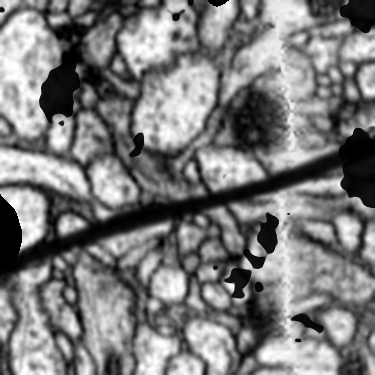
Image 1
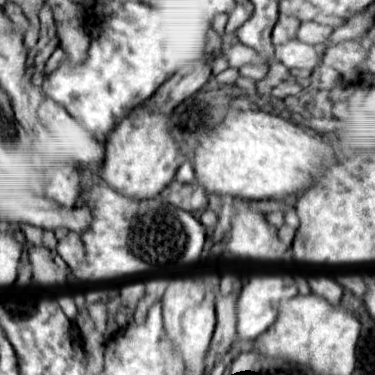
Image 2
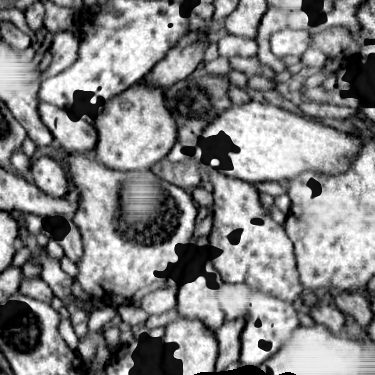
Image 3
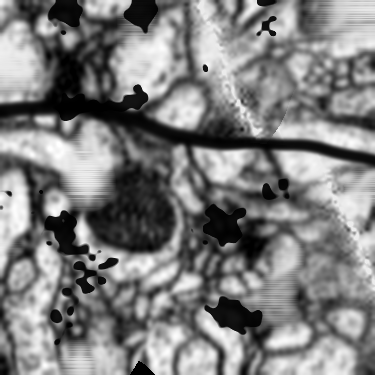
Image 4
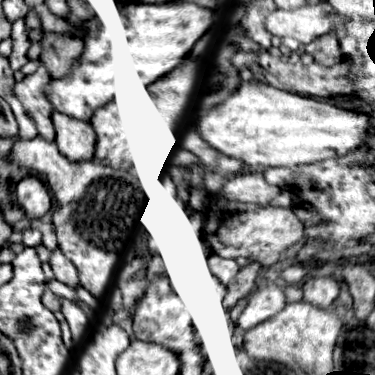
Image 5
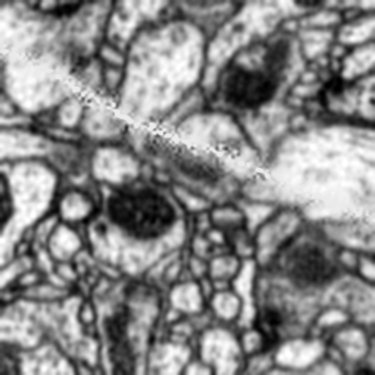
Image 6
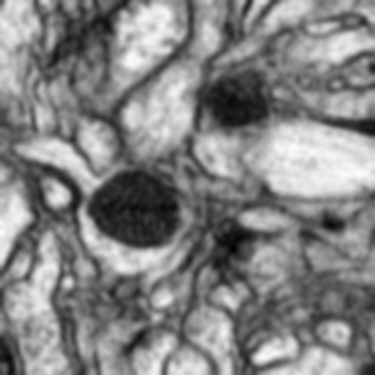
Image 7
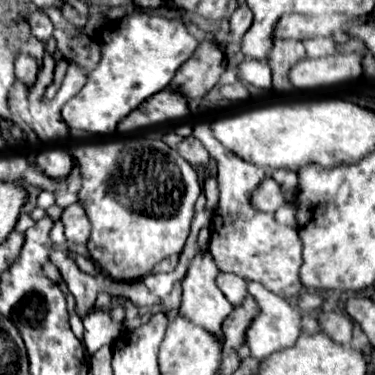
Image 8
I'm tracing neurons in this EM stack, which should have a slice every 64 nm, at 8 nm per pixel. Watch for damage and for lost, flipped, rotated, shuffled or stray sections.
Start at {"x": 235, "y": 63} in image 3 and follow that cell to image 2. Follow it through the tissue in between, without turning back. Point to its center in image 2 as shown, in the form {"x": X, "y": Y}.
{"x": 258, "y": 72}

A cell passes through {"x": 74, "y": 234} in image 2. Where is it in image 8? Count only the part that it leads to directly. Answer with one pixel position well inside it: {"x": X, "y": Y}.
{"x": 77, "y": 222}

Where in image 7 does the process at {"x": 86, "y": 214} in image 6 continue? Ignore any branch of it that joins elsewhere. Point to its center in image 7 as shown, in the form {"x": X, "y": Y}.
{"x": 57, "y": 196}

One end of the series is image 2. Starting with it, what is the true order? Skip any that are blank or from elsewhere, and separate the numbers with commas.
2, 3, 8, 5, 7, 4, 1, 6

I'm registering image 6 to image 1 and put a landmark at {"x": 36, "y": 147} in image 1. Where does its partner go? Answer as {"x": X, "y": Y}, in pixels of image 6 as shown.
{"x": 37, "y": 127}

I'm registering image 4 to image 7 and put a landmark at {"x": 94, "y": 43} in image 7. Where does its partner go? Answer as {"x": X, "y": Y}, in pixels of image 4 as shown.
{"x": 90, "y": 82}

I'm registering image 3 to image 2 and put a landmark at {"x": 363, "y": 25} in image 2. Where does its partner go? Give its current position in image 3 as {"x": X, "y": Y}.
{"x": 350, "y": 10}

